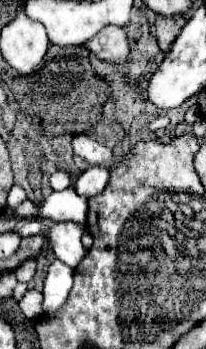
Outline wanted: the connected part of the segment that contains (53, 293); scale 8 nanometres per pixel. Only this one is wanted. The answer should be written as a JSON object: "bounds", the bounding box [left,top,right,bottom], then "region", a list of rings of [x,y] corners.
{"bounds":[41,262,73,316],"region":[[[51,262],[45,288],[43,288],[43,312],[41,316],[51,316],[61,310],[73,286],[73,270],[63,262]]]}

